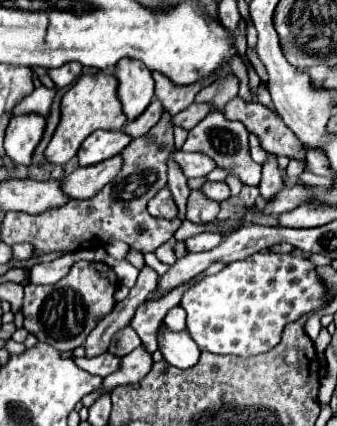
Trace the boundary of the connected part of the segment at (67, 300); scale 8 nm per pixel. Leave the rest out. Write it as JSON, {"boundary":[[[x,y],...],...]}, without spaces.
{"boundary":[[[78,261],[72,265],[70,273],[54,285],[26,285],[22,305],[24,327],[34,333],[38,341],[62,353],[70,353],[80,347],[98,321],[114,309],[118,282],[115,272],[106,263]]]}

